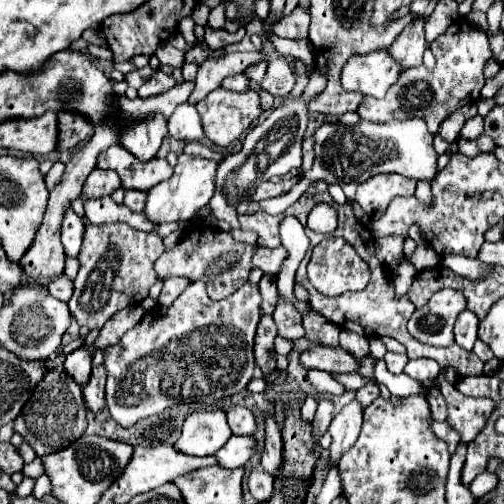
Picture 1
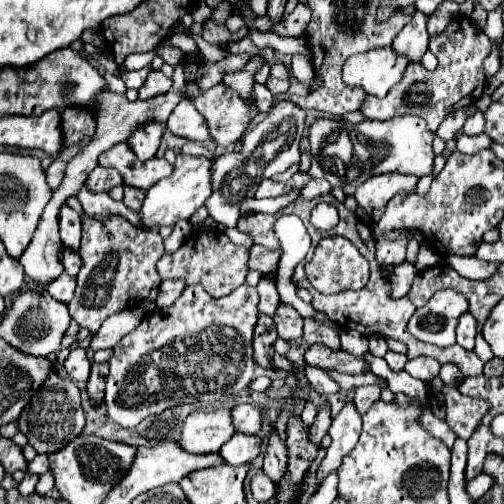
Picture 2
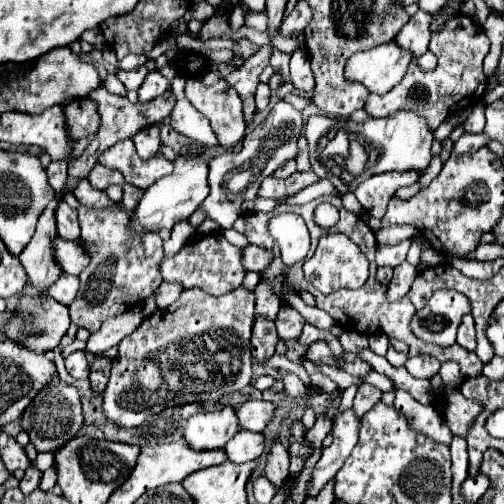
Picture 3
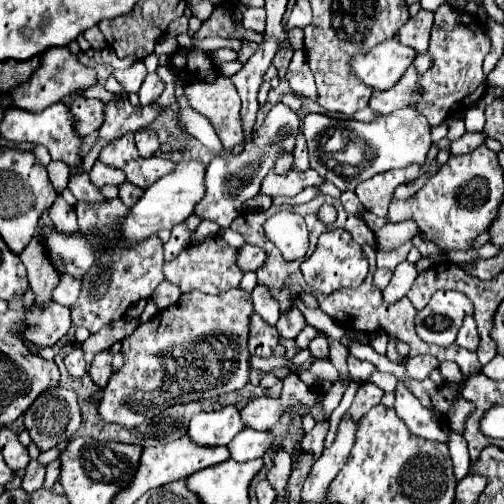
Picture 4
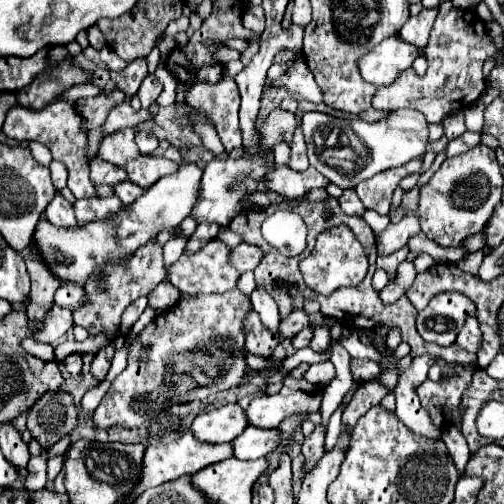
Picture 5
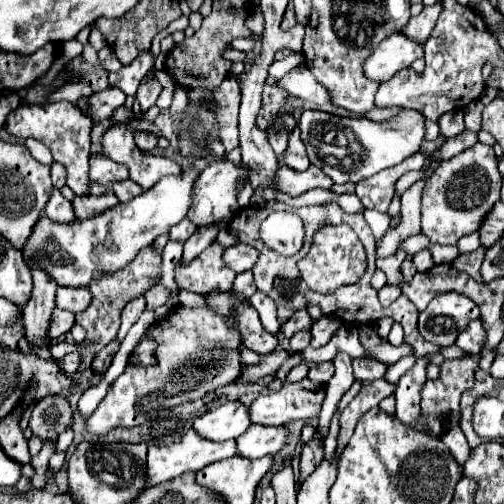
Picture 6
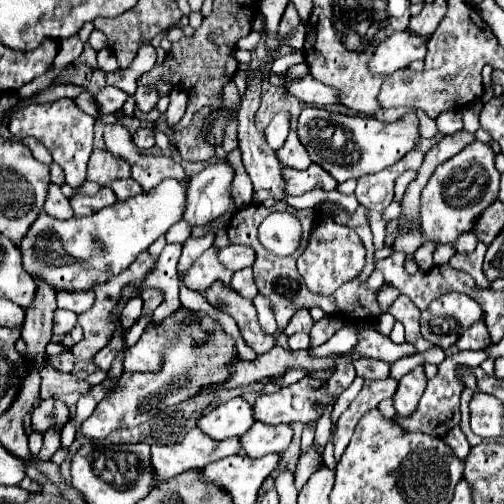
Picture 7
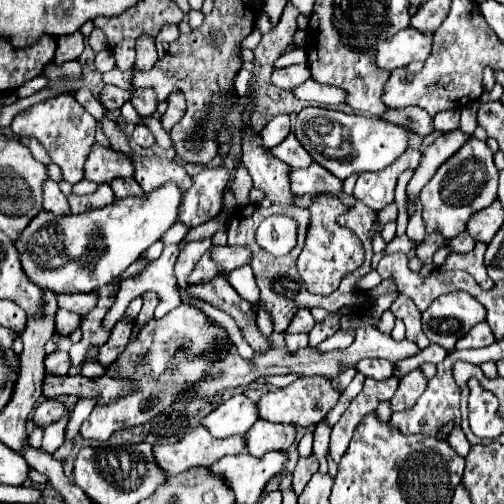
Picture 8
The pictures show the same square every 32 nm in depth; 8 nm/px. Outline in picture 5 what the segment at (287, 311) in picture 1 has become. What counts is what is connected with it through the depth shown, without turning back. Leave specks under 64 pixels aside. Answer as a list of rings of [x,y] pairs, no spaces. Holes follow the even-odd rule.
[[[294,310],[290,312],[286,318],[280,320],[280,326],[278,326],[278,332],[284,336],[284,338],[294,338],[300,330],[304,330],[308,326],[308,316],[304,310]]]

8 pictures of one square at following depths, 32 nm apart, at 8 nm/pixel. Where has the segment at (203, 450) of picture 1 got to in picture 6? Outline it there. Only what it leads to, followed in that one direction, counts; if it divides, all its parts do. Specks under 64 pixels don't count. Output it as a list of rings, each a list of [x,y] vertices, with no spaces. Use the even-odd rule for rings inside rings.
[[[228,402],[212,412],[198,416],[192,424],[200,438],[212,442],[224,442],[242,436],[248,426],[248,408],[242,402]]]

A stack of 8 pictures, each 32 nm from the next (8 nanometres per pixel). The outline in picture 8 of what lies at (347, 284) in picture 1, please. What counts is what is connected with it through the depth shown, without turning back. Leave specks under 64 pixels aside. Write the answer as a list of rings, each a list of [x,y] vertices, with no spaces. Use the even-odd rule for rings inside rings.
[[[320,196],[310,208],[310,228],[306,236],[306,248],[298,256],[298,272],[312,294],[330,294],[338,288],[344,276],[352,274],[362,264],[362,246],[356,234],[336,222],[336,218],[348,208],[332,196]]]

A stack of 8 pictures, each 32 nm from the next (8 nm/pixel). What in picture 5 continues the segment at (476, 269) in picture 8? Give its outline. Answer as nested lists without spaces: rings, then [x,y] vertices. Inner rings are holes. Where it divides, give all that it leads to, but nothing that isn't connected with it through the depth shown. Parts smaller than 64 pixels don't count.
[[[478,250],[478,252],[474,252],[474,254],[470,254],[466,260],[462,260],[462,262],[458,262],[456,266],[460,266],[462,270],[466,270],[466,272],[470,272],[472,276],[476,276],[476,268],[480,266],[480,260],[482,260],[482,252]]]

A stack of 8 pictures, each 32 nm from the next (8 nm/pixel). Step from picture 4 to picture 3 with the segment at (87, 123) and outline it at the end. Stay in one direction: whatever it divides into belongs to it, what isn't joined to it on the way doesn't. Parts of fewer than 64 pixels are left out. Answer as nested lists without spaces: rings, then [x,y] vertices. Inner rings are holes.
[[[74,100],[64,108],[68,134],[74,142],[78,142],[84,136],[96,134],[96,128],[100,126],[100,114],[94,100]]]

